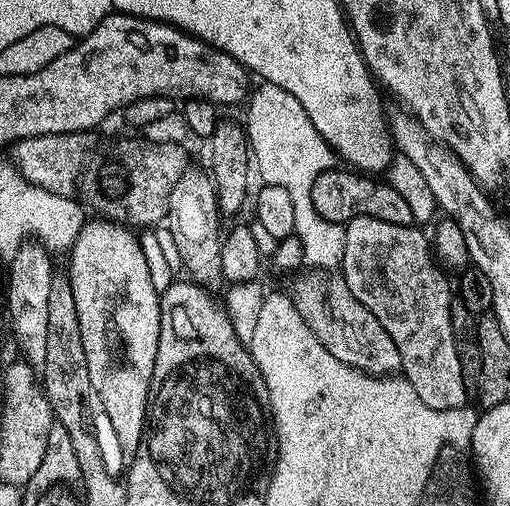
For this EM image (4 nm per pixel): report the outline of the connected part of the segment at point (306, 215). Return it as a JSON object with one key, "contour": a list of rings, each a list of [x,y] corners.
{"contour":[[[265,81],[259,85],[257,90],[255,87],[251,91],[246,102],[248,145],[255,173],[256,170],[260,173],[260,180],[265,185],[286,188],[286,192],[290,192],[290,201],[294,204],[295,235],[301,241],[305,263],[315,269],[337,269],[345,255],[345,225],[326,221],[314,208],[311,199],[314,180],[333,165],[334,151],[308,119],[306,108],[302,108],[286,88]]]}

